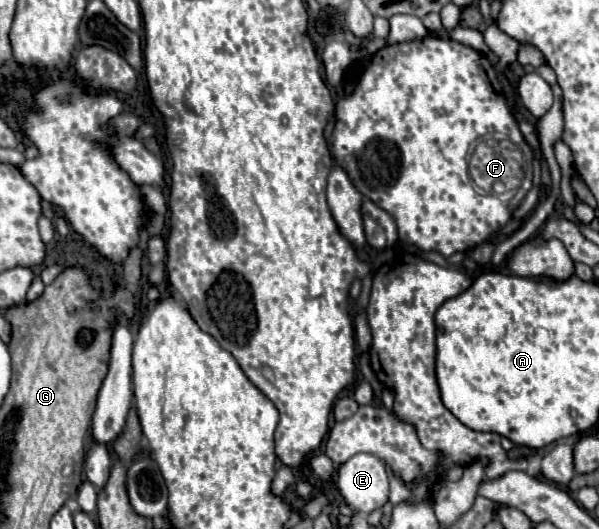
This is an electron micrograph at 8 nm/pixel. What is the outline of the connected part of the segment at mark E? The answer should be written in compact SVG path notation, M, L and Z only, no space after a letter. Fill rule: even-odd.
M357 453L339 467L339 491L345 503L361 513L371 513L385 505L389 497L389 477L385 463L371 453Z

